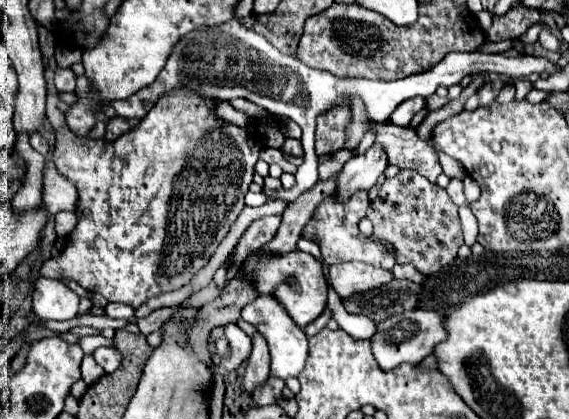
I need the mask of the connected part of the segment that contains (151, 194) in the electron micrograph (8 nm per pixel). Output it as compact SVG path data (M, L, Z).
M51 61L45 67L45 81L47 81L47 117L55 129L57 141L55 141L55 149L53 149L53 163L59 169L59 173L63 173L65 177L69 177L77 191L79 191L79 201L77 201L77 225L73 229L73 233L67 237L65 241L65 249L61 251L59 257L51 257L47 259L41 269L39 275L54 279L73 279L75 283L79 283L83 289L93 291L93 293L101 293L107 301L117 301L117 303L125 303L131 305L133 309L137 309L141 303L145 303L145 299L167 293L167 291L175 291L181 289L183 285L187 285L193 275L203 269L207 265L207 261L211 259L211 255L215 253L217 245L223 241L223 237L229 233L229 227L233 225L233 221L239 217L241 209L245 207L243 203L243 195L249 191L249 185L253 181L253 173L255 173L255 163L259 159L259 151L261 151L261 141L257 143L255 149L255 137L249 135L245 129L223 121L221 117L215 115L215 99L201 99L201 95L189 95L189 91L173 91L173 95L163 95L161 101L157 101L157 105L145 115L145 119L139 121L137 127L133 127L131 131L127 131L125 135L117 137L115 141L107 141L107 139L77 139L65 125L63 121L63 113L57 111L57 89L53 87L53 71L55 71L55 63Z

